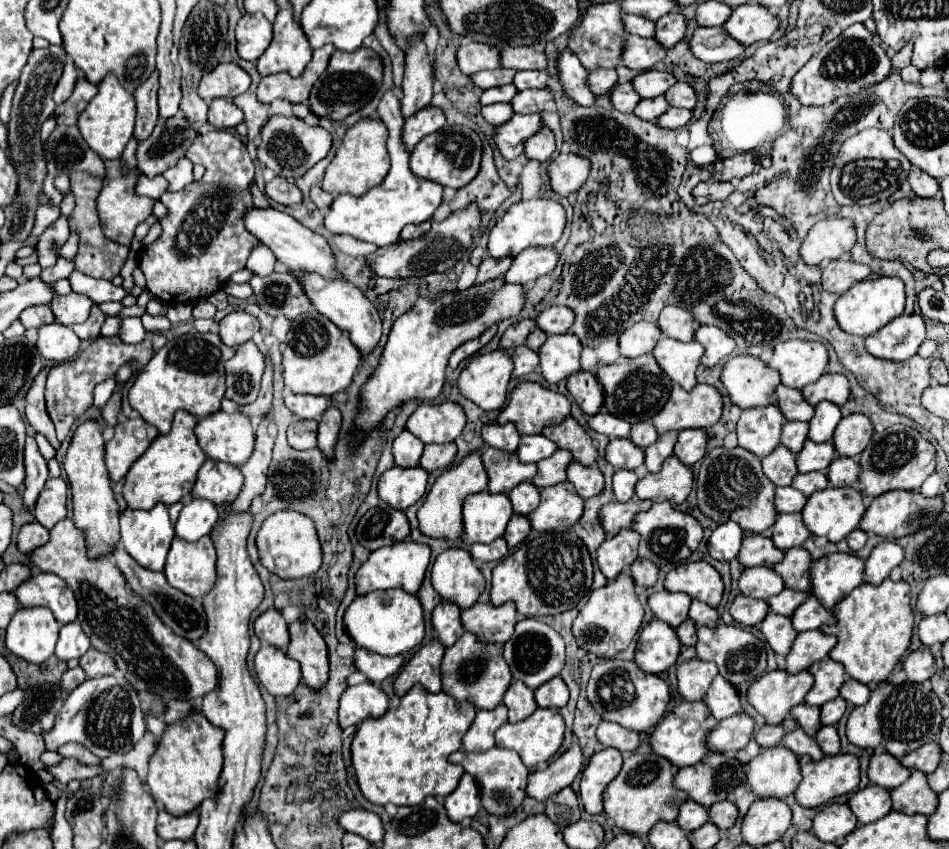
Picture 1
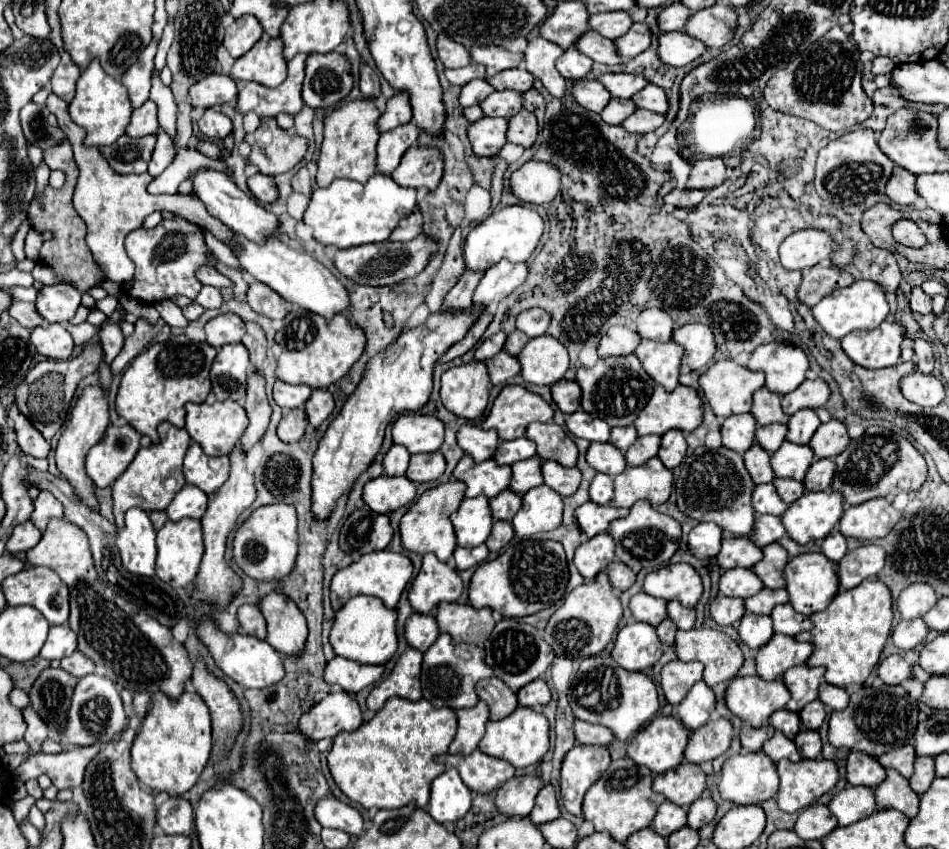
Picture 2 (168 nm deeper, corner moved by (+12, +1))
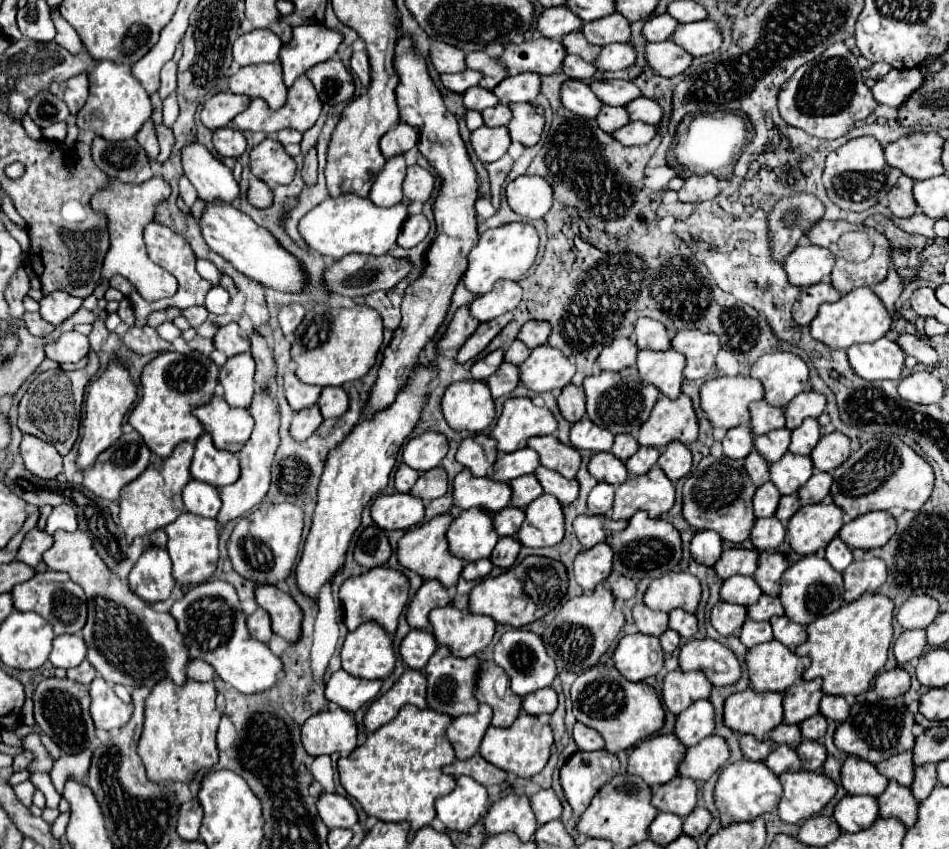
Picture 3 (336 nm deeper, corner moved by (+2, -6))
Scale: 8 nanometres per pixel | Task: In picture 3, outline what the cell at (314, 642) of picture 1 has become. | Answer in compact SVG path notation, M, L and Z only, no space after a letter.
M268 584L256 586L256 602L270 614L274 634L286 638L288 642L300 640L302 608L294 602L288 592Z

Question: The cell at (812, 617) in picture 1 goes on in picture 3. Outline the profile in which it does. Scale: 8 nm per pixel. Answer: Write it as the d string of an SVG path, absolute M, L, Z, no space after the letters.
M776 616L770 618L772 630L774 630L774 638L780 640L784 646L788 648L796 648L800 644L804 644L808 638L806 634L806 626L800 626L796 622L792 622L788 616Z

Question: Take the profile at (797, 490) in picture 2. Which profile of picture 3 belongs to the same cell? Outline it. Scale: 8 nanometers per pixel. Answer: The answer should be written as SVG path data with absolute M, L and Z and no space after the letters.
M796 494L782 496L780 504L778 504L778 510L776 510L776 518L778 520L790 520L796 514L798 508L800 508L800 500L796 498Z

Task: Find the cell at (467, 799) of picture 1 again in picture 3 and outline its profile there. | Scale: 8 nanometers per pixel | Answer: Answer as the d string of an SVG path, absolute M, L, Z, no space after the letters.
M460 776L456 780L456 788L450 794L440 796L436 800L438 820L442 820L448 830L458 830L458 832L470 830L480 818L486 816L486 800L488 800L488 794L486 794L486 788L482 784L478 784L476 780L472 780L468 776Z

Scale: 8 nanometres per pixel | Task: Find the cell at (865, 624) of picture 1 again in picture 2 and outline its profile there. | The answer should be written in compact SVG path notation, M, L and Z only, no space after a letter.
M868 579L862 585L838 593L832 603L820 611L810 615L814 623L810 631L810 643L814 651L806 665L810 667L826 667L826 683L836 687L846 687L852 683L862 685L872 669L878 665L880 651L890 635L892 625L892 597L890 589L878 579Z

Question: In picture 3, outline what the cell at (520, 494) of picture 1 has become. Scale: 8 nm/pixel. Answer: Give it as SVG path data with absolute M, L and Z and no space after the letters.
M506 506L494 514L494 528L500 536L516 536L524 522L524 510L516 506Z

